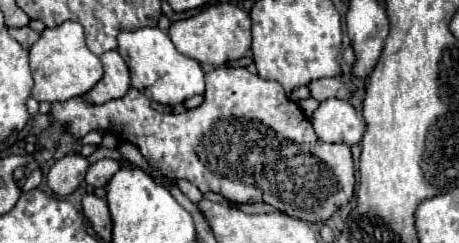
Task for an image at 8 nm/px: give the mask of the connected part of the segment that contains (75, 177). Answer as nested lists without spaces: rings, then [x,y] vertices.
[[[74,152],[66,154],[64,158],[54,162],[54,166],[46,176],[50,190],[60,196],[72,194],[84,180],[88,168],[90,168],[90,160],[86,156],[80,156]]]

